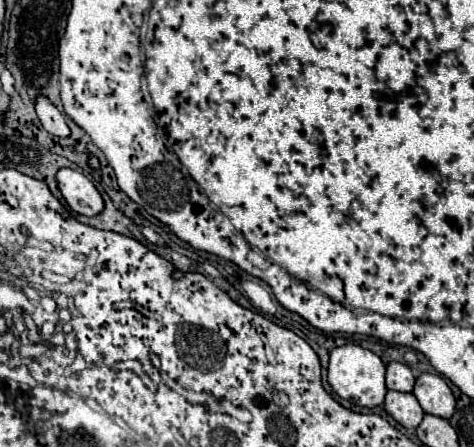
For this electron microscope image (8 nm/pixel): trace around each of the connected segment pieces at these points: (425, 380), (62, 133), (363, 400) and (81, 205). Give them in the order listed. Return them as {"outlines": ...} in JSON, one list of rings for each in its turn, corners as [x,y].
{"outlines":[[[[422,373],[416,379],[412,393],[418,399],[418,403],[422,405],[424,413],[430,413],[430,415],[436,415],[442,419],[452,417],[454,407],[456,407],[456,399],[440,375]]],[[[36,95],[36,115],[42,123],[42,127],[58,137],[68,137],[70,129],[62,117],[62,113],[52,105],[52,101],[48,101],[44,95]]],[[[342,345],[330,353],[328,383],[340,399],[352,401],[354,405],[360,405],[360,407],[376,407],[384,403],[384,395],[388,391],[384,385],[384,371],[386,367],[376,353],[362,349],[358,345]]],[[[60,169],[56,173],[58,189],[68,207],[80,215],[98,215],[104,209],[104,201],[98,189],[76,169]]]]}

